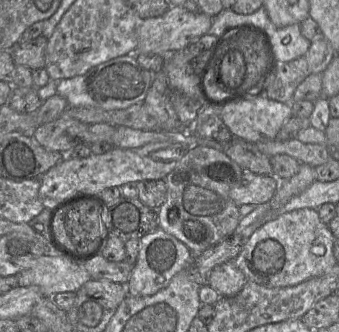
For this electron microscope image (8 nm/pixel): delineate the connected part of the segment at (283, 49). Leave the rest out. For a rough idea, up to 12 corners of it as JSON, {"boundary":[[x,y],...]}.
{"boundary":[[300,24],[269,30],[278,62],[304,56]]}

